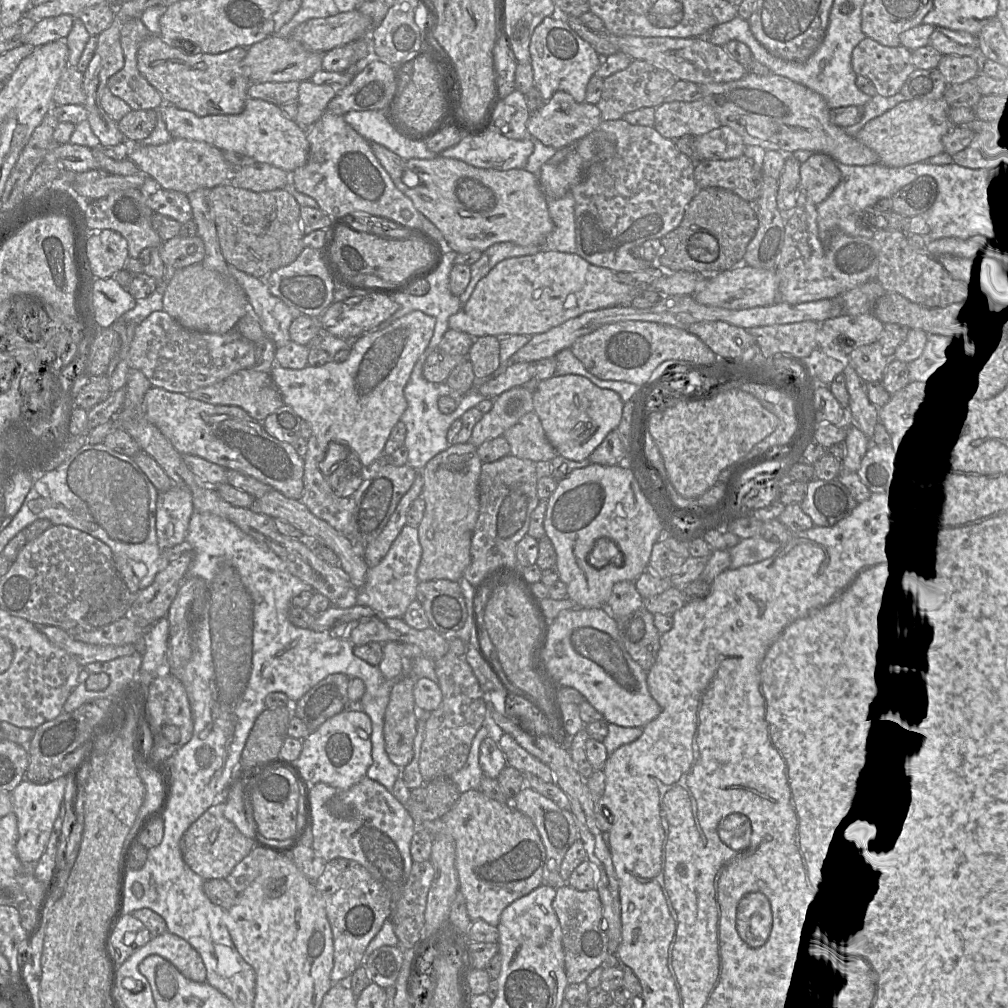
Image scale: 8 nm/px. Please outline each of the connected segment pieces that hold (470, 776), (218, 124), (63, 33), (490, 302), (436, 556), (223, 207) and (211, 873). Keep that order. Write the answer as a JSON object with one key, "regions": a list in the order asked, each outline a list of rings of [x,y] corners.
{"regions":[[[[483,725],[473,739],[465,765],[451,776],[460,793],[480,790],[481,778],[484,775],[479,763],[480,745],[490,735],[489,726]]],[[[248,97],[244,110],[237,115],[197,116],[166,103],[157,112],[162,116],[172,138],[206,142],[221,151],[237,152],[289,173],[304,166],[309,158],[307,132],[289,119],[279,106],[261,99]]],[[[71,15],[48,17],[36,22],[33,29],[25,37],[24,44],[40,47],[57,40],[65,40],[69,35],[74,22]]],[[[541,251],[496,264],[477,283],[466,304],[450,316],[448,325],[472,338],[541,334],[585,312],[618,306],[631,289],[616,281],[612,270],[593,265],[577,253]]],[[[471,443],[453,444],[434,456],[425,465],[420,475],[423,479],[421,497],[425,501],[423,518],[417,527],[422,555],[416,576],[419,582],[447,579],[459,581],[471,562],[470,545],[479,512],[479,477],[482,462],[477,447]]],[[[225,182],[208,190],[207,203],[213,217],[222,255],[227,264],[259,279],[294,262],[304,249],[300,205],[285,189],[253,192]]],[[[225,801],[210,806],[183,834],[180,849],[185,863],[204,880],[226,879],[233,868],[246,857],[254,847],[259,847],[250,830],[250,838],[228,820],[225,815]]]]}

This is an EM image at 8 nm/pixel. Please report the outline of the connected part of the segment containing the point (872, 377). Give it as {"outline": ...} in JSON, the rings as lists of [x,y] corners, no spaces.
{"outline":[[[878,341],[860,346],[848,356],[848,363],[854,367],[857,374],[866,383],[881,381],[889,360],[889,358],[883,355]]]}

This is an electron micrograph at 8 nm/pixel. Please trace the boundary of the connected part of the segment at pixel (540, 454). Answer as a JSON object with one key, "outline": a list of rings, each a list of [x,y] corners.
{"outline":[[[534,411],[522,416],[503,436],[510,445],[510,454],[517,458],[539,462],[552,461],[558,455]]]}

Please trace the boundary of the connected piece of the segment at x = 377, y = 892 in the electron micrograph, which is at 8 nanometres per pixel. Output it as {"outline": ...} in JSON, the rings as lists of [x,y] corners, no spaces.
{"outline":[[[336,858],[325,863],[324,871],[316,880],[316,889],[325,903],[326,915],[330,923],[334,944],[334,966],[330,974],[333,982],[351,977],[362,966],[362,958],[370,941],[380,931],[384,922],[390,919],[392,899],[387,889],[371,873],[356,861]]]}

